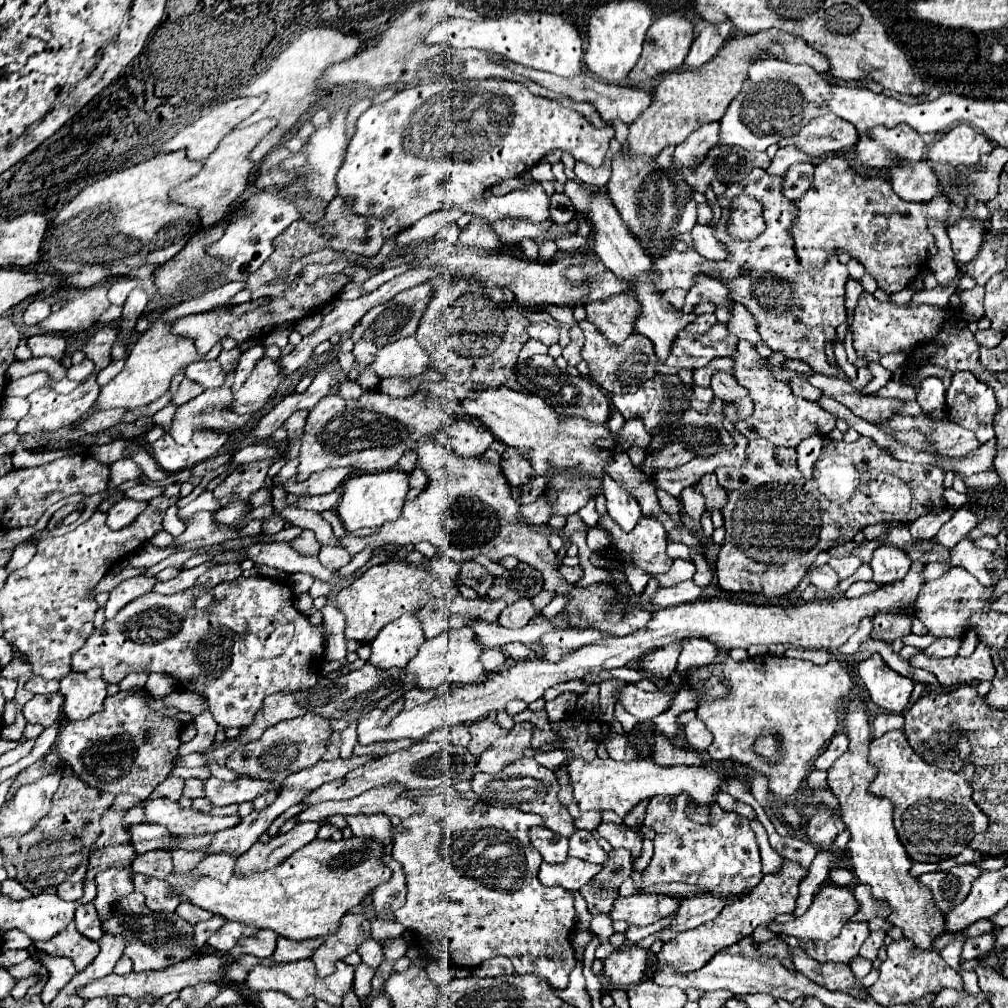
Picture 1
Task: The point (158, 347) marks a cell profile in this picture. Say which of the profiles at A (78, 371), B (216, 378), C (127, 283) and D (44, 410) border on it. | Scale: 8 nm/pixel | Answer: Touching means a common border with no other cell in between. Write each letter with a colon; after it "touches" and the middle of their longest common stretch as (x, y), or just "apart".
A: apart
B: touches (192, 362)
C: apart
D: touches (95, 399)

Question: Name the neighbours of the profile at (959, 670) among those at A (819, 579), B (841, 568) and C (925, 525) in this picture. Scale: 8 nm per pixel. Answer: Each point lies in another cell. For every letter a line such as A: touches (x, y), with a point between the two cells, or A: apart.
A: apart
B: apart
C: apart

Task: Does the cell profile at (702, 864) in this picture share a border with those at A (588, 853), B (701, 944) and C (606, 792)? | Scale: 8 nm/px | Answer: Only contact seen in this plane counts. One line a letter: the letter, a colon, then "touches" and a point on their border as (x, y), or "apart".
A: apart
B: touches (757, 883)
C: touches (688, 806)

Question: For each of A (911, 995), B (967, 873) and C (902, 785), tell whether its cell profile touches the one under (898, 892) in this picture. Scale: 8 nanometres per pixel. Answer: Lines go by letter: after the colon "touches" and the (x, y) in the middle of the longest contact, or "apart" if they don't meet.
A: touches (913, 945)
B: touches (932, 895)
C: touches (888, 799)

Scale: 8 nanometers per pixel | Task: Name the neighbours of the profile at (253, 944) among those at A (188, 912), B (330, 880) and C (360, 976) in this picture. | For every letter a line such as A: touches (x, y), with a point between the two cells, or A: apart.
A: apart
B: touches (271, 930)
C: apart

